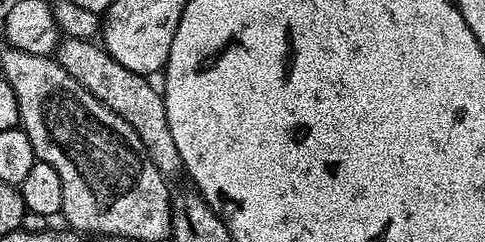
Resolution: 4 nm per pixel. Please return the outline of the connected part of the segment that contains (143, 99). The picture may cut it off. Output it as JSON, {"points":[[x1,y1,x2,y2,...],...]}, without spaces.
{"points":[[65,37,57,45,54,59,83,88,94,94,100,102,124,121,130,122,135,133,142,139,143,148,154,162,154,166,157,166,166,178,173,178,172,176,183,171,184,163,178,152,178,146,171,137,169,123,166,121,163,93,157,87,155,89,147,77,127,70,120,62,116,62,99,43,91,40]]}

